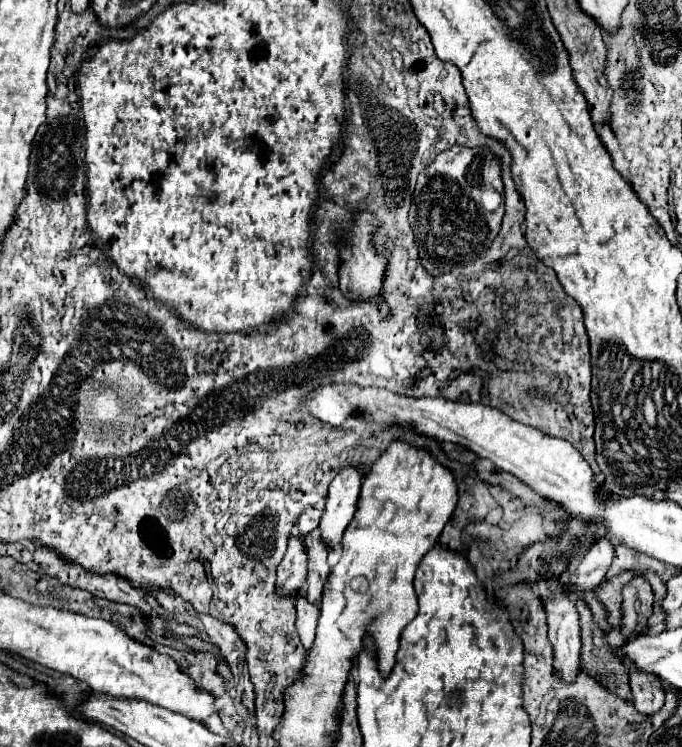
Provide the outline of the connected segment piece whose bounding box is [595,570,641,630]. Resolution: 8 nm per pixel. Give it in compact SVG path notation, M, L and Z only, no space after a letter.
M625 570L613 578L605 578L597 588L595 588L595 596L597 600L605 606L607 610L607 622L615 628L615 630L621 630L621 618L623 618L623 612L621 612L621 588L625 584L629 584L635 576L641 576L639 572L635 570Z

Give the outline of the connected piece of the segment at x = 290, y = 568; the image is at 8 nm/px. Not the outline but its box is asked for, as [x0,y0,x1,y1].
[275,536,307,596]

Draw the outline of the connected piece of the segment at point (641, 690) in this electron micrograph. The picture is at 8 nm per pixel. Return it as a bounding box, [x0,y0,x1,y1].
[629,670,665,716]

